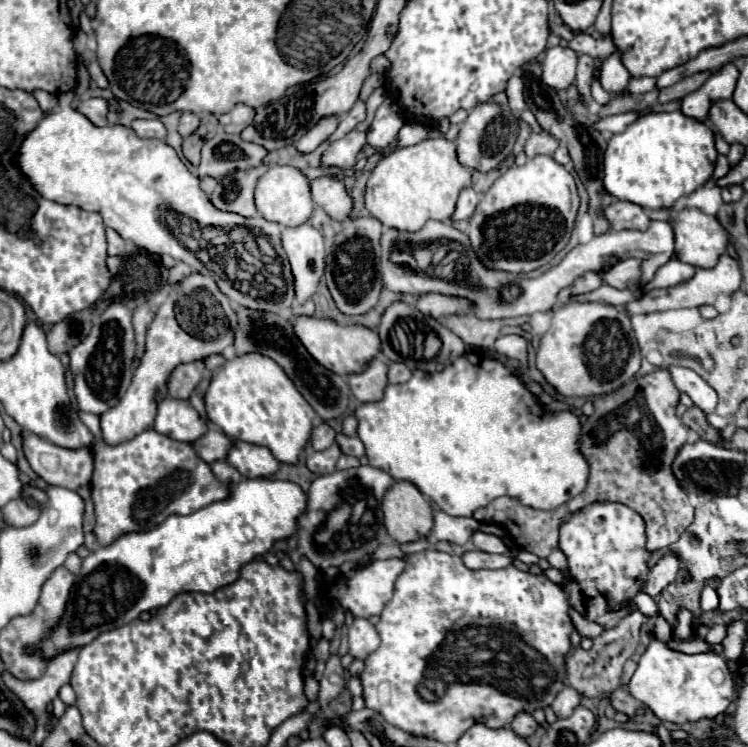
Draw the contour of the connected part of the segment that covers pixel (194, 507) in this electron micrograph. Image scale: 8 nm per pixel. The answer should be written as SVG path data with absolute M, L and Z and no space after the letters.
M80 415L94 435L94 535L100 547L112 545L126 533L150 531L174 513L194 513L204 505L222 501L230 495L230 487L220 483L210 465L202 461L190 443L174 441L154 429L146 429L130 441L108 445L102 439L100 419L96 415Z

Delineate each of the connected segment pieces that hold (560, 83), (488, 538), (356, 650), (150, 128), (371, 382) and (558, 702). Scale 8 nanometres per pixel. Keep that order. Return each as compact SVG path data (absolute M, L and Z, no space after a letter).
M550 47L542 61L542 79L552 89L568 89L576 77L578 55L570 47Z
M476 531L476 533L472 535L472 541L474 541L476 549L480 549L480 551L486 551L486 553L508 553L506 543L504 543L500 537L490 535L490 533Z
M354 619L348 631L348 647L350 655L356 659L366 659L380 645L380 637L376 627L368 619Z
M136 119L130 125L138 137L146 137L146 139L160 139L164 141L166 137L166 127L158 121L158 119Z
M374 357L362 373L352 373L350 375L350 389L352 395L360 403L372 403L372 401L382 401L384 389L388 385L388 365Z
M564 687L562 693L558 693L558 697L554 699L552 703L552 709L554 713L558 715L558 719L564 719L564 717L570 717L570 713L580 705L580 697L574 689L570 687Z

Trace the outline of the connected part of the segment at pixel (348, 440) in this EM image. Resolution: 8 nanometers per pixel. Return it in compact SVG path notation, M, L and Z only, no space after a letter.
M342 433L336 435L336 445L340 447L340 451L344 455L352 455L352 457L362 457L364 455L364 445L362 441L358 441L358 437L346 437Z

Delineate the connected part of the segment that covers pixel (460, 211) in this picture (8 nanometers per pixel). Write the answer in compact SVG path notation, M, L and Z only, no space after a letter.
M472 187L464 189L460 193L460 197L458 197L458 205L456 205L456 211L454 211L454 217L452 219L454 221L456 219L468 219L474 213L476 205L478 205L478 193Z

